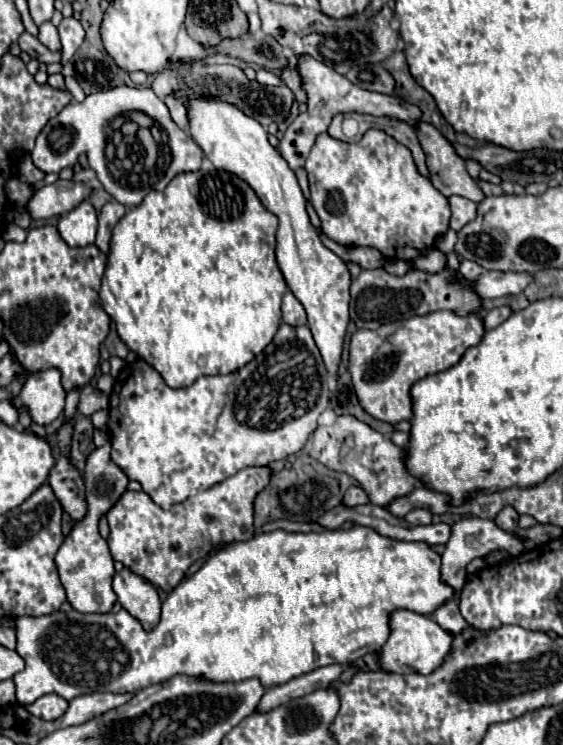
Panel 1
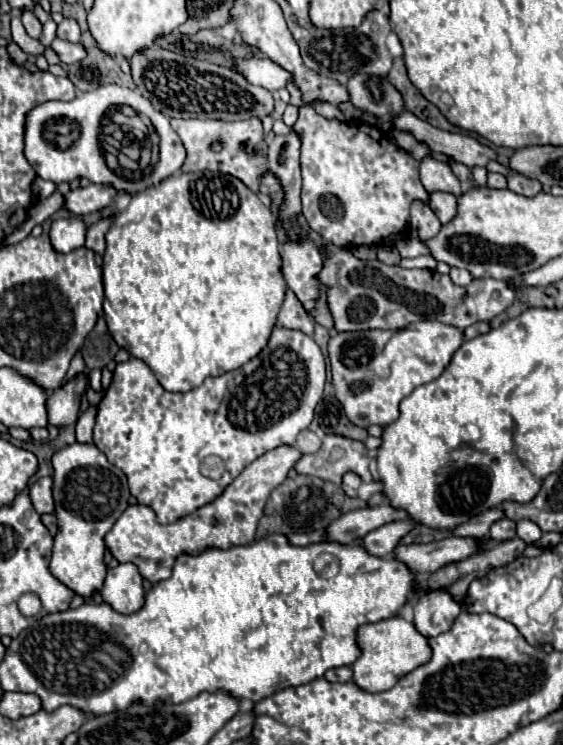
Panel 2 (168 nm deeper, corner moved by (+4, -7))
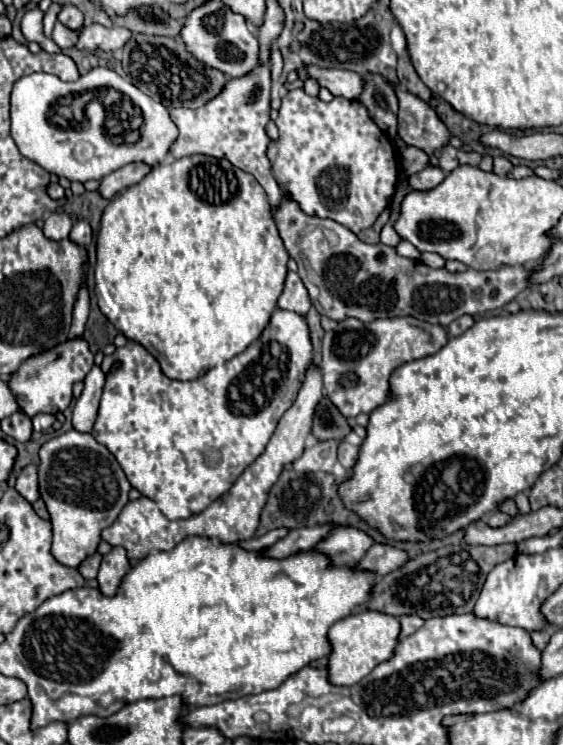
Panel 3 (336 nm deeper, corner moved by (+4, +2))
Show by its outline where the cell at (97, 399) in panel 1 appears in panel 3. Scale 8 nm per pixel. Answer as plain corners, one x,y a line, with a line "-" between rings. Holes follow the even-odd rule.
83,338
69,340
41,356
33,356
27,362
23,362
21,368
11,376
9,388
15,394
21,410
29,418
33,418
39,412
57,414
57,412
63,412
71,404
73,384
83,380
91,368
93,368
93,354
89,352
87,342
-
35,378
37,378
37,382
35,382

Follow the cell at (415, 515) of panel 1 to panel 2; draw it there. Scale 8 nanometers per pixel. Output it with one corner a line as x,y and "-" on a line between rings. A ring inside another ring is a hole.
405,519
405,521
393,521
393,523
385,523
373,531
369,531
363,537
363,547
369,555
375,557
389,557
395,549
395,545
399,543
399,539
409,533
413,529
413,521

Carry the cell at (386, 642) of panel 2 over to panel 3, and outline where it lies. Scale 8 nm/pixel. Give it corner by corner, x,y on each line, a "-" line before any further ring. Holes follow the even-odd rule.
363,610
335,622
329,630
329,642
333,646
329,656
329,682
337,686
353,686
365,678
373,666
393,658
393,650
399,642
399,620
389,614
377,614
375,610

